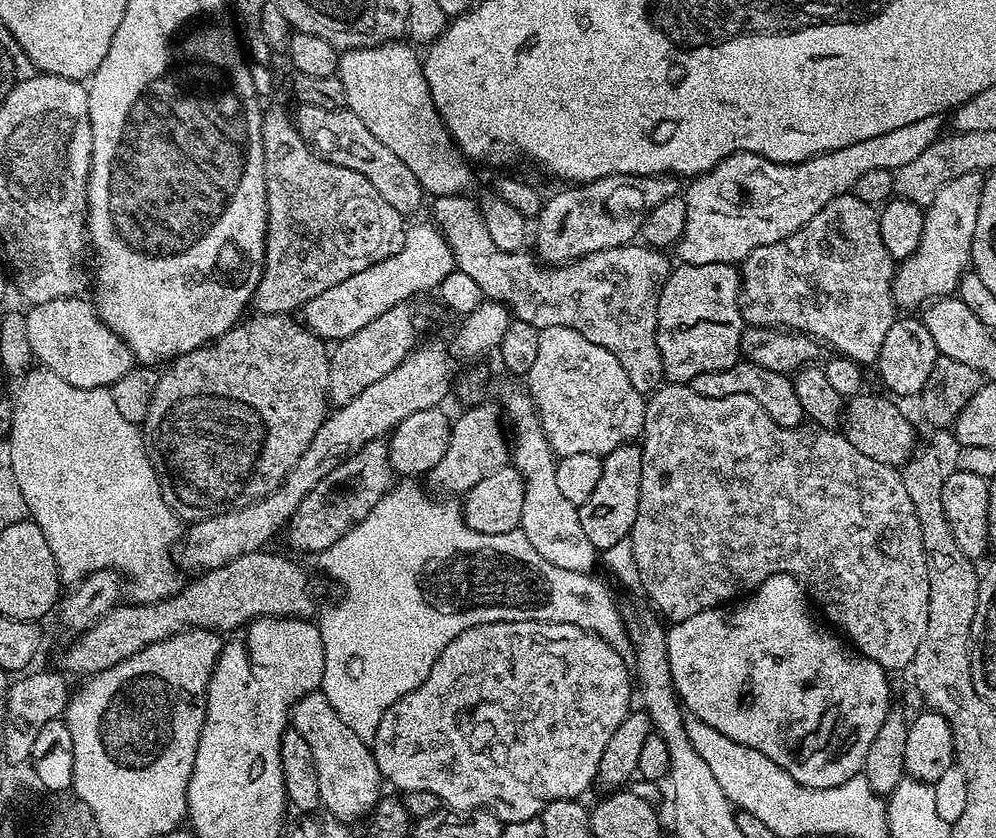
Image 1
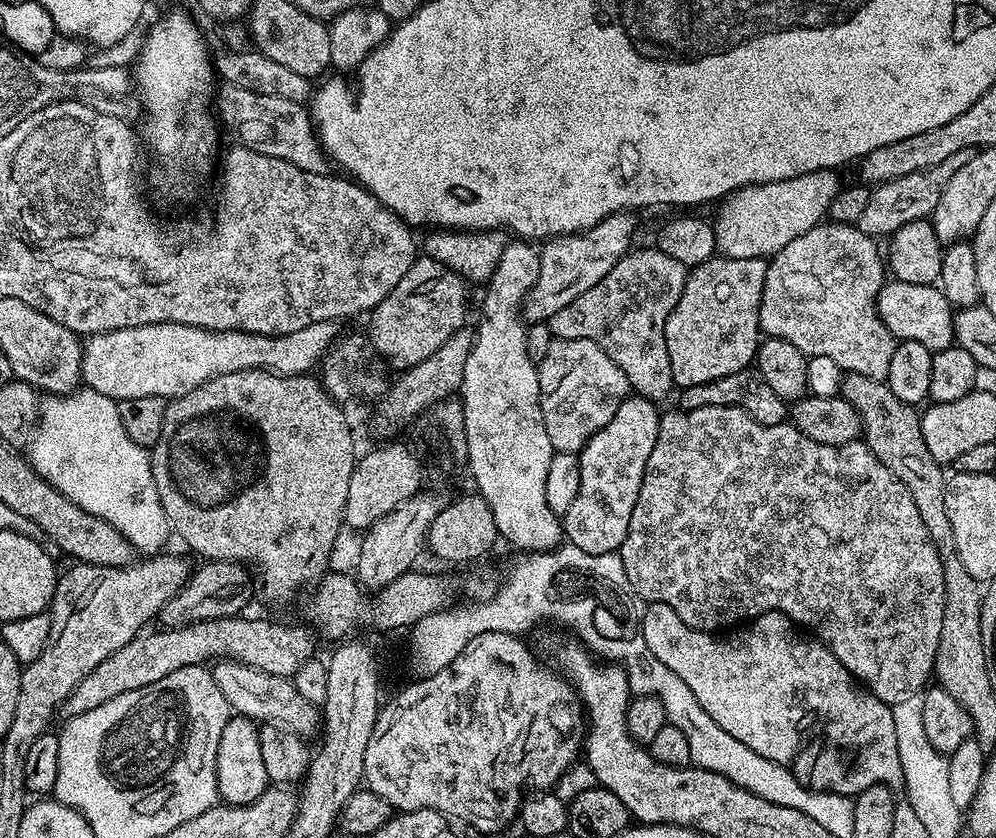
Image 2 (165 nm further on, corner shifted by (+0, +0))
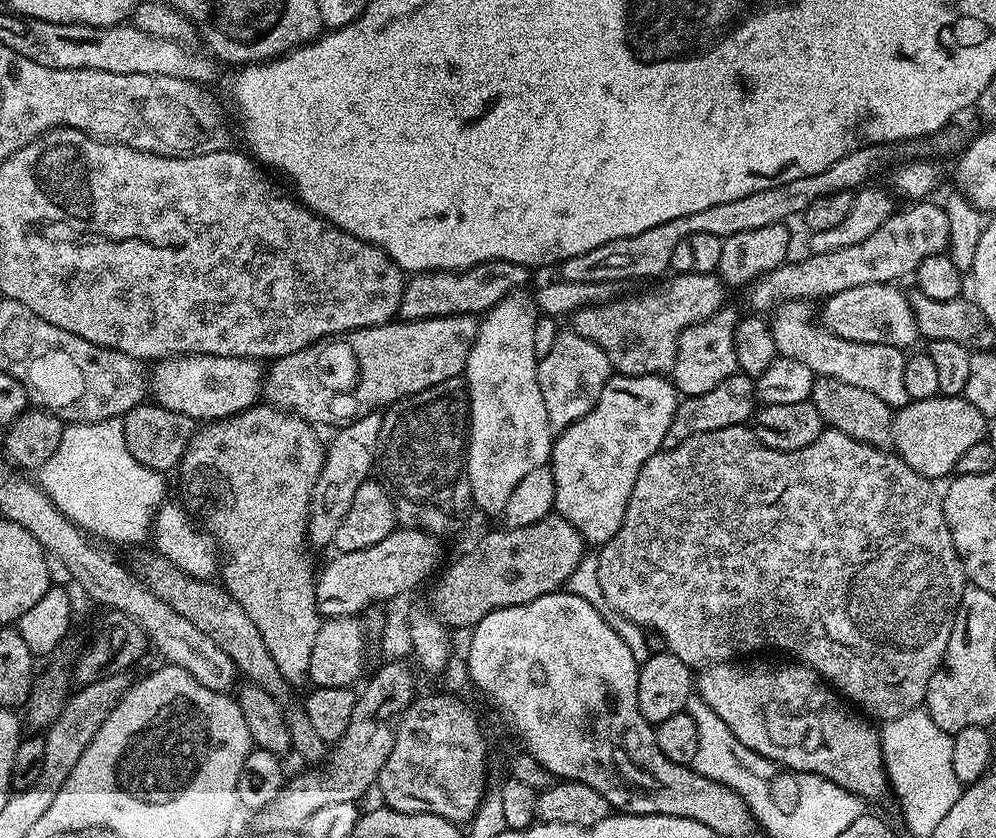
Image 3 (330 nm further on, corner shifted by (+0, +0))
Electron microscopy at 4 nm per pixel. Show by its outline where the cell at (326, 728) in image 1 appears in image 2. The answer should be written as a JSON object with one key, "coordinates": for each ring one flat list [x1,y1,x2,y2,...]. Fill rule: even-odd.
{"coordinates":[[217,660,210,668,214,682,226,698,233,713,247,716,260,724,273,724,305,738,312,738,322,724,322,712,300,693,299,687,287,676,266,674,236,660],[293,684,293,685,292,685]]}

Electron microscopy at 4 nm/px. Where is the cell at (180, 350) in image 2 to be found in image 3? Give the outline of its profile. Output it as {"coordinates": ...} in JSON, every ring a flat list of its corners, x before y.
{"coordinates":[[174,356,170,360,159,361,153,368,156,369,151,369,150,372,150,392,155,403,166,410,186,414,197,422,226,420,253,407,261,399,266,375,265,365,261,361,229,356]]}

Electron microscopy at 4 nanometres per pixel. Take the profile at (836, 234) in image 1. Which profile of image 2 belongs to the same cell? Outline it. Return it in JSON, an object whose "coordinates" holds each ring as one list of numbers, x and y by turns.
{"coordinates":[[821,222,815,224,810,230,806,230,806,234,798,234,798,238,794,238,794,242,782,246,782,250,775,252,768,260,766,282,762,286,762,302,760,303,761,333,765,337,782,338,786,342,790,342,790,346,798,346,798,350,802,350,807,357,830,358,833,362,838,362,838,366,845,373,866,374,873,376,875,380,884,380,890,370,890,358,894,358,894,350,898,341,895,336,890,334,890,330,886,330,886,326,876,309,876,299,886,283,886,260,882,255,881,245,879,248,876,244,879,243,873,237,867,236,857,225]]}

